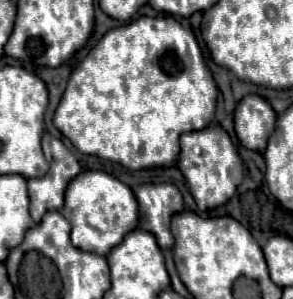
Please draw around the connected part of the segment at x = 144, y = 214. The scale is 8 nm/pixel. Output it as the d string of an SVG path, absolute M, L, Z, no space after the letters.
M141 184L135 190L139 202L139 228L153 232L161 248L173 246L169 230L171 214L183 210L181 192L173 184Z

